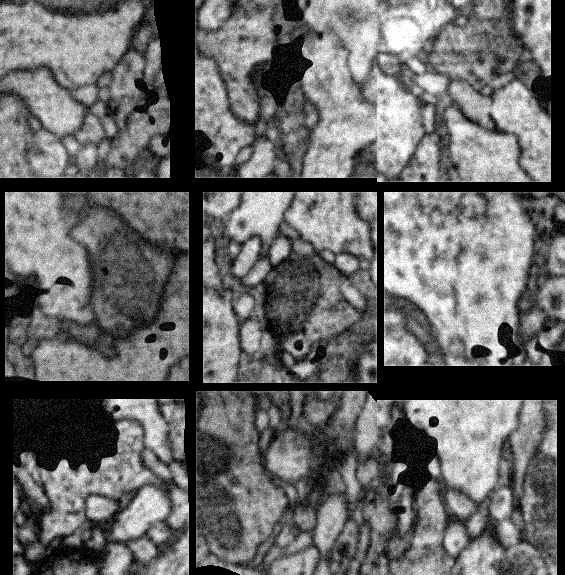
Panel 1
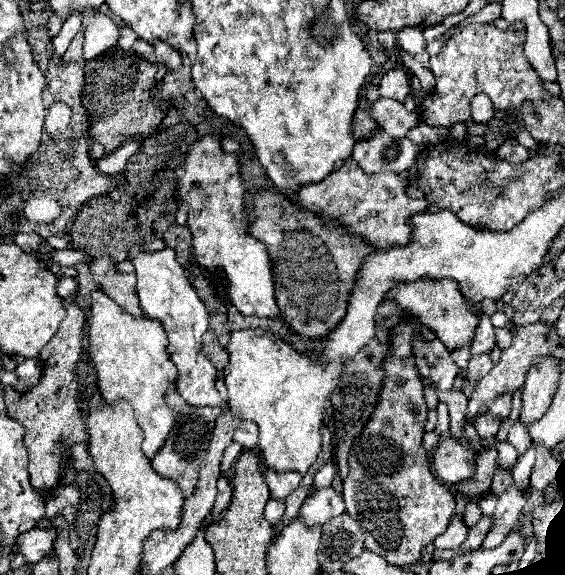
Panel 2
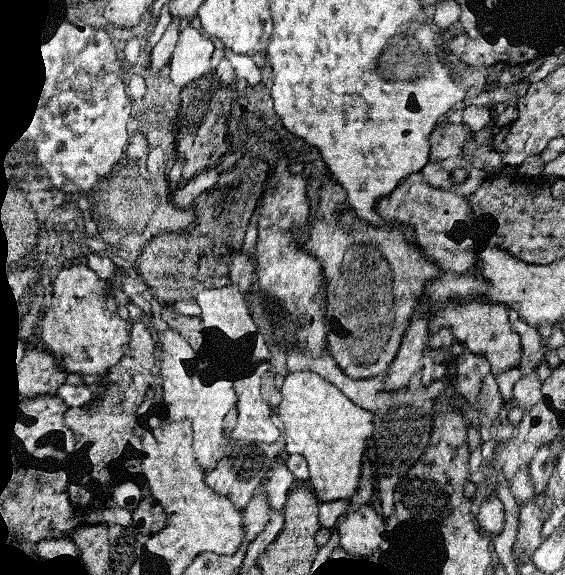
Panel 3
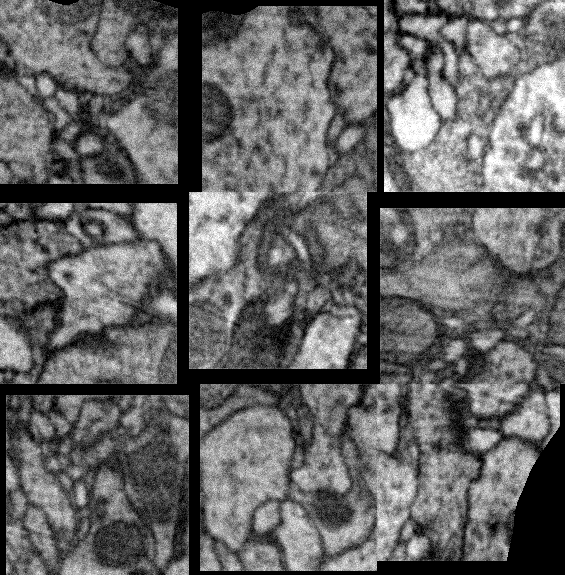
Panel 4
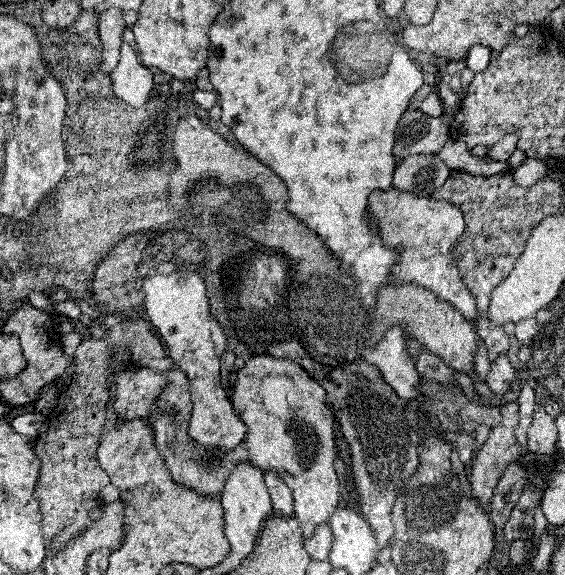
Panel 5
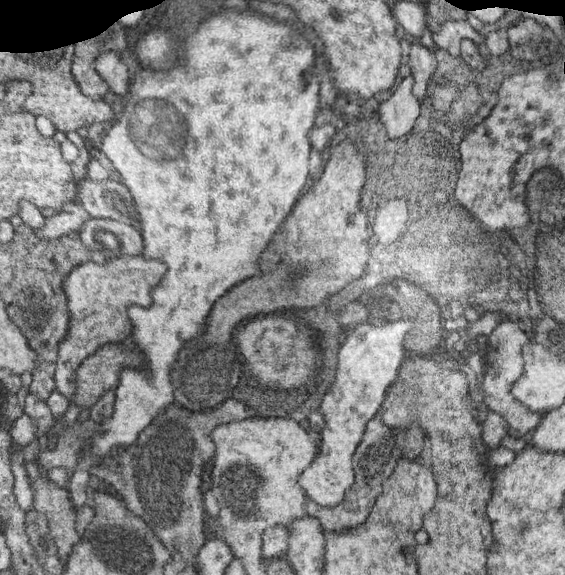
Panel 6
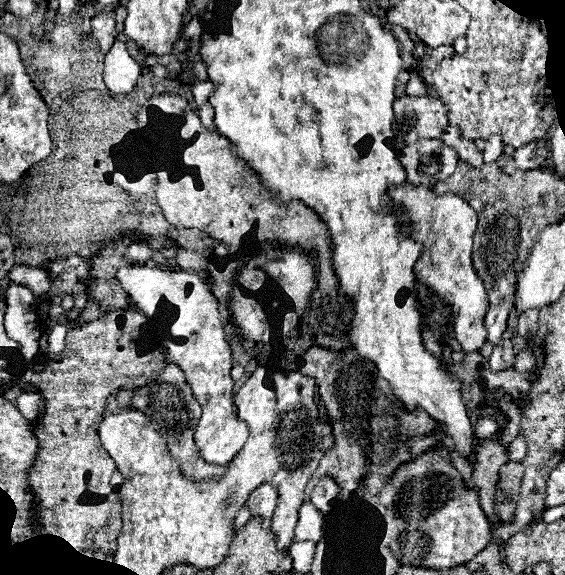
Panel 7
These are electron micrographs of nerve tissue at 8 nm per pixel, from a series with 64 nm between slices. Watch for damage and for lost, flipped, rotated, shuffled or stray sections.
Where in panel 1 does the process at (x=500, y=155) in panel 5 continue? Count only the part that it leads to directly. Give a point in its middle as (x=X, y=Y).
(x=100, y=510)

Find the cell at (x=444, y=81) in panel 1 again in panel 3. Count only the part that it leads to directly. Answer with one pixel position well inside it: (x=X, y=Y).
(x=130, y=286)

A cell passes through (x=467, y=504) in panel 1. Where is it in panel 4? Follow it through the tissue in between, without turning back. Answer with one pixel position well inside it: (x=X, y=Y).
(x=230, y=562)

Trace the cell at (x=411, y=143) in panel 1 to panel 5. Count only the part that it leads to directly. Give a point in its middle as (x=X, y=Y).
(x=42, y=349)

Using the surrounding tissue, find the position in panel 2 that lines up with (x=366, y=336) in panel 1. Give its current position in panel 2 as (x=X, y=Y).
(x=180, y=141)

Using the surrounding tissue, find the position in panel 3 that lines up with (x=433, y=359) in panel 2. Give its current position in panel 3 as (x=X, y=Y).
(x=481, y=391)

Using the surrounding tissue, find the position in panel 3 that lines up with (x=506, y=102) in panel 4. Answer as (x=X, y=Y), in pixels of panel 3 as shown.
(x=112, y=52)

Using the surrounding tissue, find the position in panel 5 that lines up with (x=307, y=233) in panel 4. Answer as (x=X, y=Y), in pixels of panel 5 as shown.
(x=218, y=188)

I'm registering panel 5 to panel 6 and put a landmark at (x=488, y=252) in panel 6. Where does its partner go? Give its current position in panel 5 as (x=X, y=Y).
(x=29, y=236)

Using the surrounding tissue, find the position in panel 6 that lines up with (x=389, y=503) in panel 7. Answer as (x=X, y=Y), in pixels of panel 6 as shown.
(x=157, y=563)

